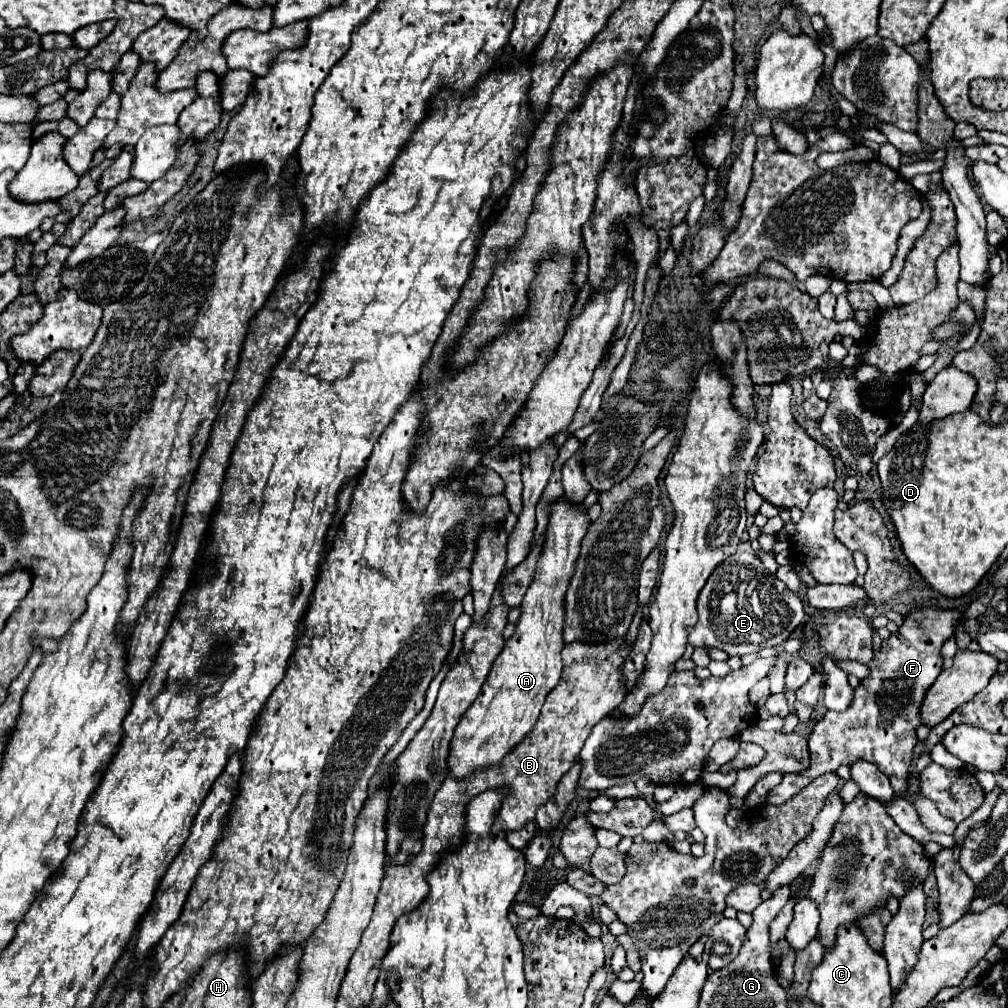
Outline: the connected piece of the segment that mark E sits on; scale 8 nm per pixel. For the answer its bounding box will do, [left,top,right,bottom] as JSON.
[688,553,802,655]

